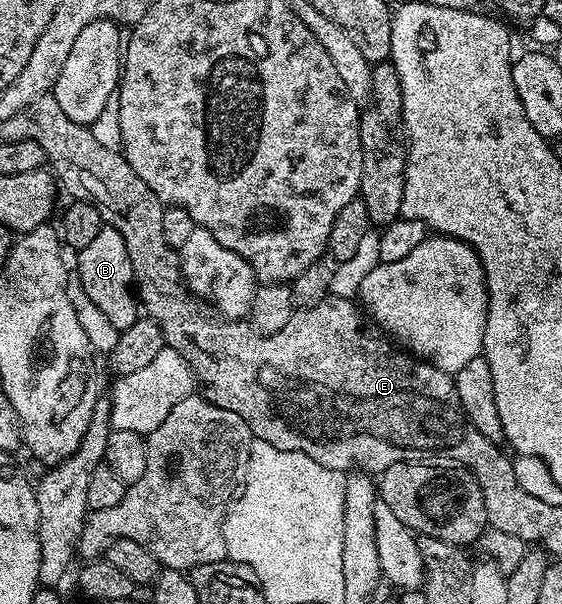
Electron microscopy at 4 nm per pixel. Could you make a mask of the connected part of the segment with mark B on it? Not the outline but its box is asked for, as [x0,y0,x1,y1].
[74,225,142,331]

